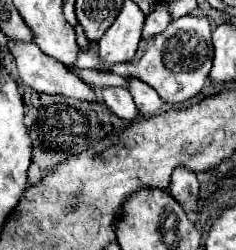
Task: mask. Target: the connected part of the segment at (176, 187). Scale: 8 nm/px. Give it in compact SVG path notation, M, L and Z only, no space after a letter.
M182 166L176 168L172 172L172 180L170 180L170 194L186 208L186 212L194 212L196 210L196 202L198 202L198 178L196 174L192 174L192 170L184 170Z

